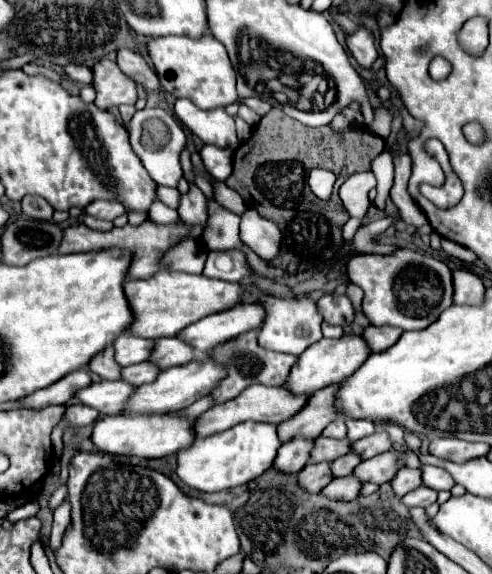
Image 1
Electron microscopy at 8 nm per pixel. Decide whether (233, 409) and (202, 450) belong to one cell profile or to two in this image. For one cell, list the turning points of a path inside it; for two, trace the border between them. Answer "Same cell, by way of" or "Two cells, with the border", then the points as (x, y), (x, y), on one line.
Two cells, with the border (197, 437), (205, 438), (215, 433), (224, 432), (224, 430), (229, 430), (247, 421), (277, 425)

